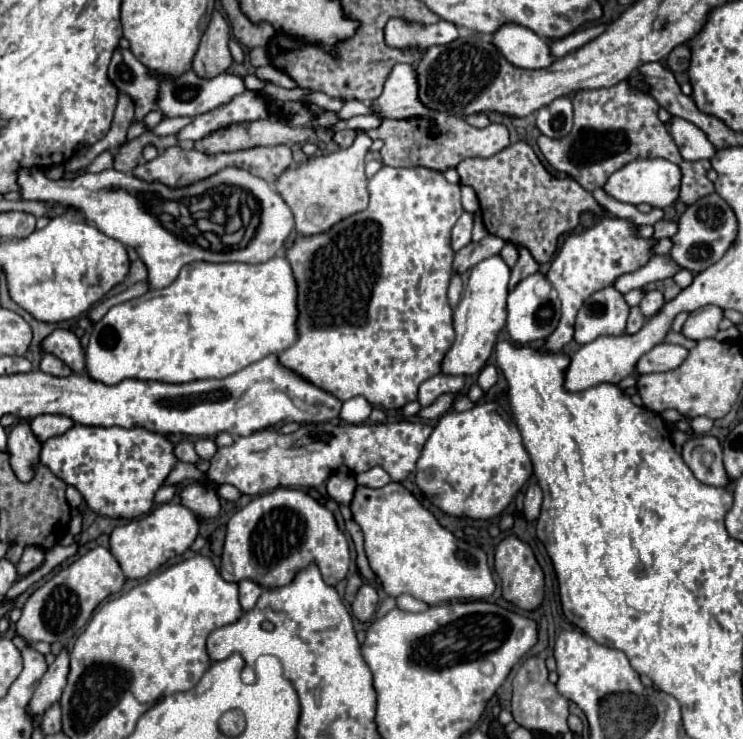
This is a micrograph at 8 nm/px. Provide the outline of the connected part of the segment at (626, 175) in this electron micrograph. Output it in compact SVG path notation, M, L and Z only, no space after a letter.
M647 158L647 160L633 160L631 164L623 166L619 172L613 172L603 186L607 194L611 194L619 202L627 204L649 204L653 208L667 208L679 198L681 188L681 168L669 160L663 158Z

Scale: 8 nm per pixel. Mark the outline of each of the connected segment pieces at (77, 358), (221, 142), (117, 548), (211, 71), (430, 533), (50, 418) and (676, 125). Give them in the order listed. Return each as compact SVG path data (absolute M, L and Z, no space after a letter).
M57 328L53 334L49 334L41 342L41 350L47 354L57 356L63 360L73 372L83 372L85 370L85 352L79 344L79 338L71 330Z
M259 120L255 124L233 124L227 130L213 132L211 136L197 140L195 150L203 154L219 154L219 152L237 152L257 146L277 146L277 144L297 144L309 142L313 138L313 130L293 128L285 122L277 120Z
M169 502L157 506L153 512L139 520L131 520L129 524L115 528L109 536L109 544L111 554L123 568L123 574L131 580L143 580L145 576L167 564L171 558L181 556L195 542L197 534L199 534L197 516L187 506Z
M213 12L211 24L201 38L199 50L193 60L193 70L197 76L215 78L229 70L229 66L233 64L229 52L229 38L231 38L229 24L219 12Z
M389 482L381 488L357 486L349 508L351 508L353 520L363 530L365 552L367 552L371 570L377 574L377 578L383 584L383 590L389 596L397 598L401 594L411 594L417 600L423 600L425 604L433 606L449 600L483 600L493 594L495 582L487 566L485 552L475 546L469 546L463 540L457 540L449 530L445 530L435 520L435 516L427 508L423 508L423 504L401 482Z
M43 414L33 418L31 422L31 432L37 436L37 440L43 444L53 436L61 436L73 426L73 420L67 416L53 416L53 414Z
M671 118L667 128L669 128L669 134L673 136L683 160L693 162L693 160L709 160L711 156L715 156L713 144L707 140L707 136L701 128L695 128L695 124L691 124L683 118Z

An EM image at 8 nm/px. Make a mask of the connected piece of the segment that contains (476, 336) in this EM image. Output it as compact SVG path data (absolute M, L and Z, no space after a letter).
M491 256L483 262L479 262L469 276L467 288L463 292L463 298L459 306L453 312L453 328L455 328L455 342L445 354L441 362L441 374L447 376L473 376L483 370L487 364L497 336L505 326L505 300L507 300L507 282L509 282L511 270L501 260L501 256Z

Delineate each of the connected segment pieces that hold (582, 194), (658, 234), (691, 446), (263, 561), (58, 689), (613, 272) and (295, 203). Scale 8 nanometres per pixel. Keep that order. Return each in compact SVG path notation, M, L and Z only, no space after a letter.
M525 140L503 148L491 158L467 158L455 170L461 184L475 190L487 232L527 248L537 264L551 262L559 238L579 226L579 216L583 212L593 212L595 216L605 214L603 206L591 192L579 186L575 178L551 176Z
M661 220L655 224L653 238L660 240L662 238L672 238L678 230L677 223L674 221Z
M715 436L689 438L681 450L681 456L697 480L711 486L727 486L727 474L723 468L723 450Z
M277 488L257 496L227 522L221 556L221 576L225 582L251 580L265 590L275 590L291 584L295 574L309 564L315 564L323 580L335 586L347 574L349 544L333 514L303 490Z
M63 650L39 680L35 694L27 704L27 714L41 716L49 706L59 702L63 688L67 684L67 672L69 672L69 656L67 650Z
M599 218L595 222L595 226L591 226L587 232L571 234L565 240L565 244L553 258L551 268L547 272L547 278L553 284L553 288L559 292L559 300L563 304L561 322L555 328L555 332L545 340L541 350L561 352L561 348L573 340L573 322L575 322L577 310L581 308L583 300L587 300L593 292L597 292L605 286L611 286L617 276L641 268L653 256L651 248L655 244L655 240L637 238L635 228L637 226L631 224L629 220Z
M359 130L357 140L349 148L337 150L335 154L305 160L297 168L289 168L283 176L277 178L275 188L289 204L295 216L295 230L299 234L309 236L315 232L325 232L339 220L367 208L369 192L365 178L365 154L369 146L371 138Z

